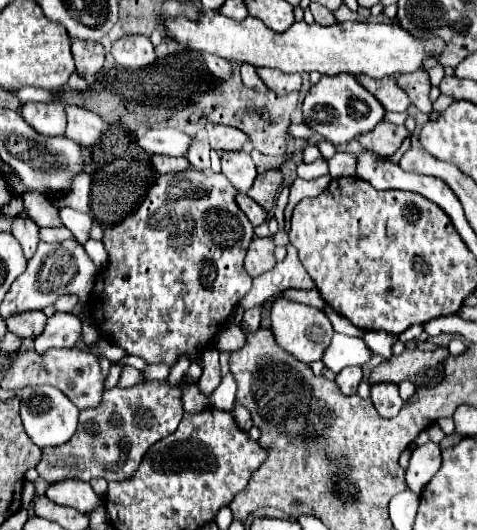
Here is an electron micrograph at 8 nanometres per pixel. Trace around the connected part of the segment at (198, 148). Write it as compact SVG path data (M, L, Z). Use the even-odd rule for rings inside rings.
M206 141L192 143L192 151L188 151L186 157L194 169L208 169L210 167L210 145Z

